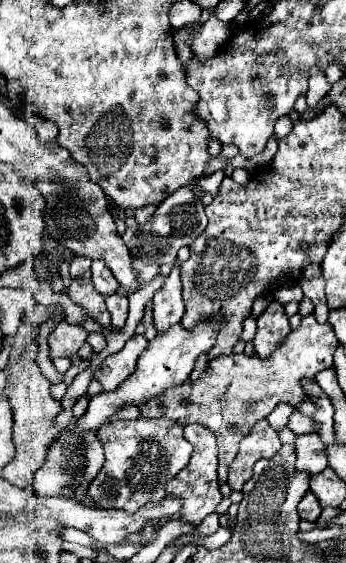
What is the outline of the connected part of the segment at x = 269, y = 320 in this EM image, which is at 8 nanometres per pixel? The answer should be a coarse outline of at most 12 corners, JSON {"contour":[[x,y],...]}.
{"contour":[[273,300],[257,318],[255,354],[269,358],[289,332],[289,316]]}

